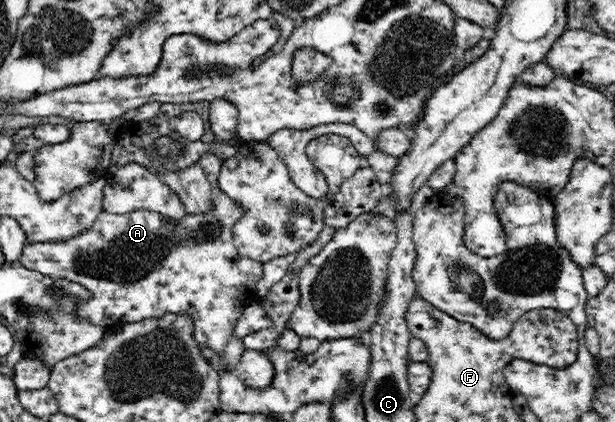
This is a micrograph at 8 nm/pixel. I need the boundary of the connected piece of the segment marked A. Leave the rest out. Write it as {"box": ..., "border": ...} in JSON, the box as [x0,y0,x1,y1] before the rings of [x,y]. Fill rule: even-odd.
{"box":[18,152,264,371],"border":[[[208,152],[198,163],[203,172],[206,172],[211,185],[212,205],[209,211],[187,213],[183,219],[175,221],[150,210],[125,212],[124,215],[103,210],[91,228],[71,239],[26,243],[18,261],[31,271],[38,271],[52,279],[68,279],[87,288],[93,294],[92,299],[73,305],[73,314],[101,326],[104,331],[119,329],[126,323],[163,316],[168,312],[188,313],[194,320],[195,341],[207,346],[207,349],[215,350],[220,365],[225,370],[233,371],[244,351],[242,339],[233,334],[233,327],[247,306],[261,300],[257,294],[257,283],[263,275],[264,267],[261,262],[237,252],[232,228],[242,219],[244,211],[219,188],[218,178],[224,161]]]}

